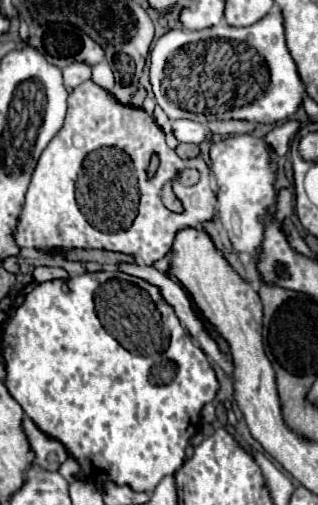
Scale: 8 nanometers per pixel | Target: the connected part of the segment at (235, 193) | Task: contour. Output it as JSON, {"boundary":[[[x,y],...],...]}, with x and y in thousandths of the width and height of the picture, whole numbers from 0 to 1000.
{"boundary":[[[733,267],[708,279],[689,279],[689,283],[670,283],[664,287],[664,335],[670,335],[670,347],[682,354],[682,422],[689,422],[689,434],[714,457],[714,469],[733,485],[733,493],[745,501],[808,501],[821,481],[827,481],[827,442],[821,442],[821,430],[833,430],[858,402],[865,402],[865,370],[858,370],[858,358],[865,358],[865,323],[852,315],[852,303],[846,303],[846,291],[827,275],[814,271],[796,271],[796,267]]]}

